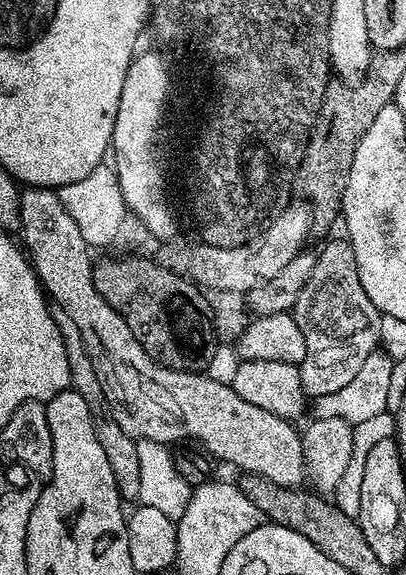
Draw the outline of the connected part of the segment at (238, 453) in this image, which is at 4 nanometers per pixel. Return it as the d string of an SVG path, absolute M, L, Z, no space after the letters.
M26 187L21 190L18 202L20 203L20 234L26 239L25 248L28 250L29 260L32 262L34 272L37 273L39 281L42 282L45 292L52 298L53 304L68 311L68 319L72 319L72 323L76 323L76 328L80 330L80 339L84 339L84 347L88 351L88 355L92 359L92 367L96 367L100 383L104 387L104 395L106 403L110 410L111 417L116 423L120 423L120 427L124 427L124 431L129 437L135 438L138 441L155 441L161 445L170 447L173 446L173 441L182 441L178 443L190 443L190 440L199 441L201 448L207 454L219 457L222 461L227 461L230 465L235 465L238 471L242 473L255 473L256 475L264 475L264 479L272 479L272 483L280 483L284 487L298 487L303 484L304 474L307 472L307 461L302 454L302 439L299 430L294 430L295 426L291 422L280 415L273 414L272 411L266 411L262 407L258 407L253 403L248 403L246 399L242 399L236 393L233 386L225 380L211 377L205 372L187 373L185 369L170 369L166 365L161 365L158 361L153 361L151 357L144 351L144 347L136 339L136 335L132 335L132 331L128 327L128 323L124 323L121 317L114 308L100 295L100 291L96 291L94 286L94 267L92 264L91 246L87 245L86 240L80 235L80 231L76 227L76 223L72 219L72 215L68 215L68 211L64 211L64 203L60 203L57 192L52 189L36 189Z

